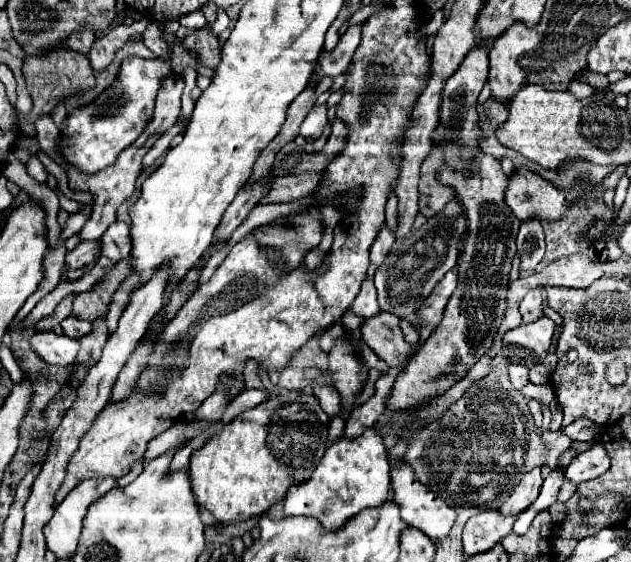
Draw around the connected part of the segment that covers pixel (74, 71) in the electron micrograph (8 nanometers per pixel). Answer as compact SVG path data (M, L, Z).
M55 47L55 49L45 51L43 55L25 57L23 75L25 75L25 81L27 81L29 93L33 97L31 115L51 113L61 97L73 95L77 91L85 91L85 89L95 85L95 77L93 77L93 69L91 69L89 57L77 53L77 51L69 49L69 47Z

